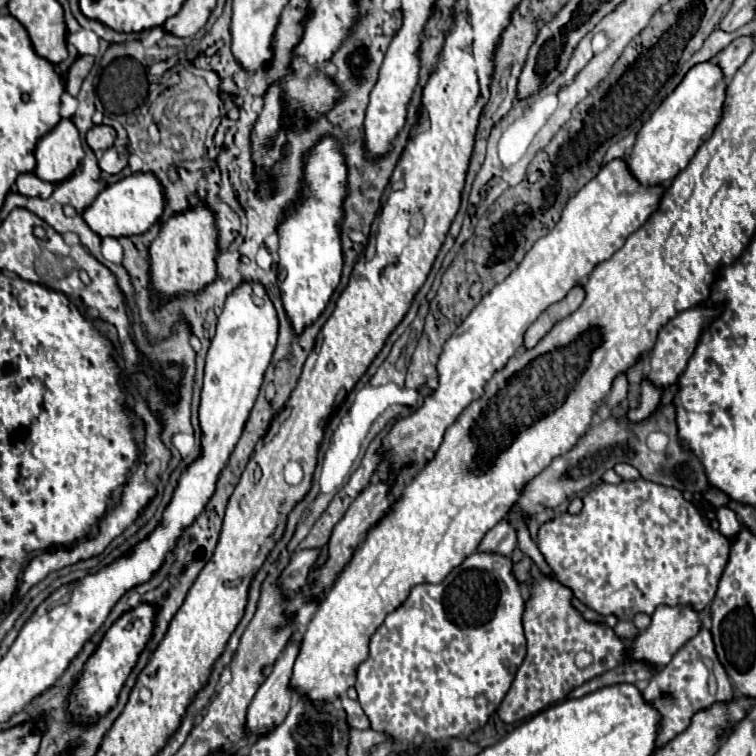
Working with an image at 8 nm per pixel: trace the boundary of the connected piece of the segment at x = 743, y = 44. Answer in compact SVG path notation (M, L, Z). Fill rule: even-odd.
M744 36L744 38L734 40L728 48L724 48L724 50L714 58L714 64L718 64L718 68L722 70L726 82L728 82L728 80L736 74L736 70L746 62L746 58L750 56L752 50L754 50L752 38Z

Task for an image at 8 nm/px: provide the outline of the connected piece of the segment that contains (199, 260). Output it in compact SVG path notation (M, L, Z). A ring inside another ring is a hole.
M198 206L170 218L166 224L162 224L158 238L150 244L150 258L150 282L152 288L160 292L160 296L170 296L186 290L198 292L204 284L216 278L216 228L212 214L206 208Z

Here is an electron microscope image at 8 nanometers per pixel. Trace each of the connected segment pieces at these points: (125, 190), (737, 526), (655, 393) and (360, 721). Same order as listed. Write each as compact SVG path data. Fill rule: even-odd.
M138 172L102 190L94 200L94 204L84 212L84 220L100 238L134 236L144 234L162 216L164 206L166 206L166 192L162 190L158 178L152 172Z
M722 506L722 508L716 510L716 520L718 520L718 524L720 524L718 532L720 532L722 536L726 536L728 540L734 540L734 538L738 536L738 530L742 530L742 524L738 522L736 514L734 514L732 510L728 510L726 506Z
M642 380L642 398L640 398L640 406L636 410L630 410L628 412L628 420L638 424L642 420L646 420L654 410L656 406L660 404L660 398L662 398L662 392L658 388L654 388L648 380Z
M342 696L340 698L340 706L342 710L346 712L346 722L350 728L356 728L356 730L366 730L370 726L364 710L360 708L360 704L356 700L350 700L348 696Z

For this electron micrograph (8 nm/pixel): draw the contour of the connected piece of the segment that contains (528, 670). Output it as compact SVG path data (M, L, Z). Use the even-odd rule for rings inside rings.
M524 556L520 562L514 564L514 578L528 590L526 606L524 606L524 634L528 640L528 652L522 666L516 672L516 678L506 692L502 704L498 706L498 716L504 724L514 724L526 720L540 710L562 702L570 690L582 686L584 682L612 670L624 660L626 644L614 634L610 626L604 622L588 622L580 610L572 606L572 590L562 586L554 576L534 576L532 574L534 562ZM586 650L594 656L590 668L580 670L574 664L574 656Z

